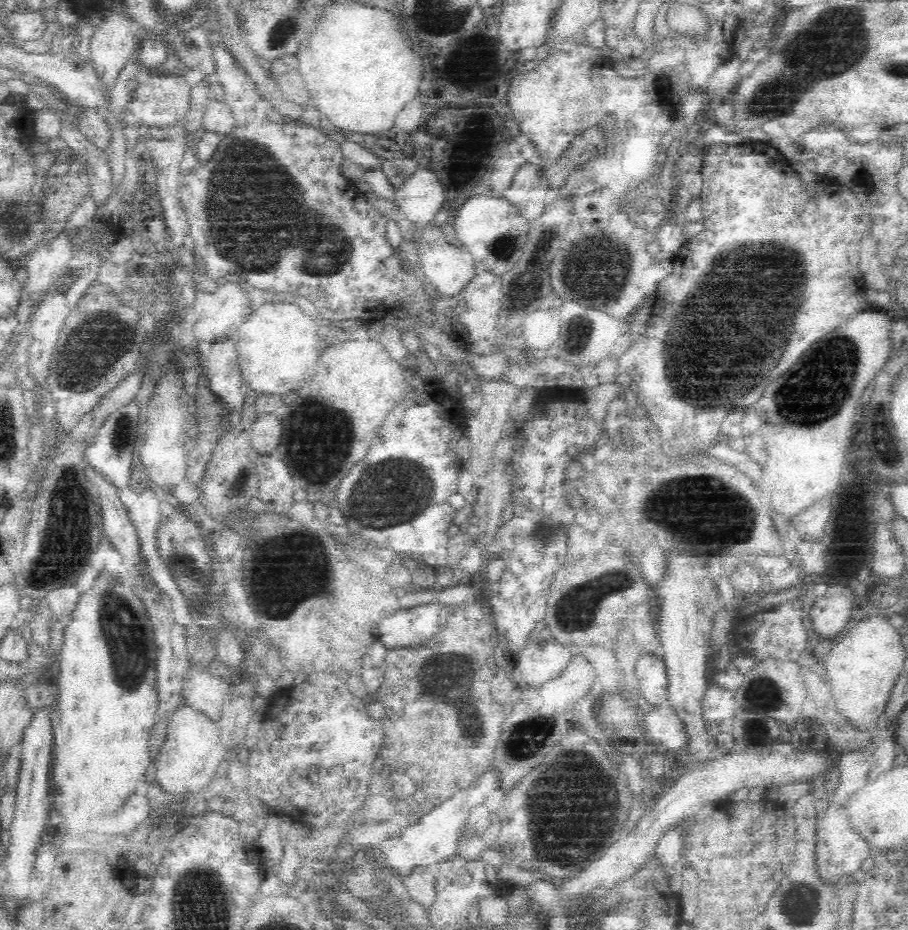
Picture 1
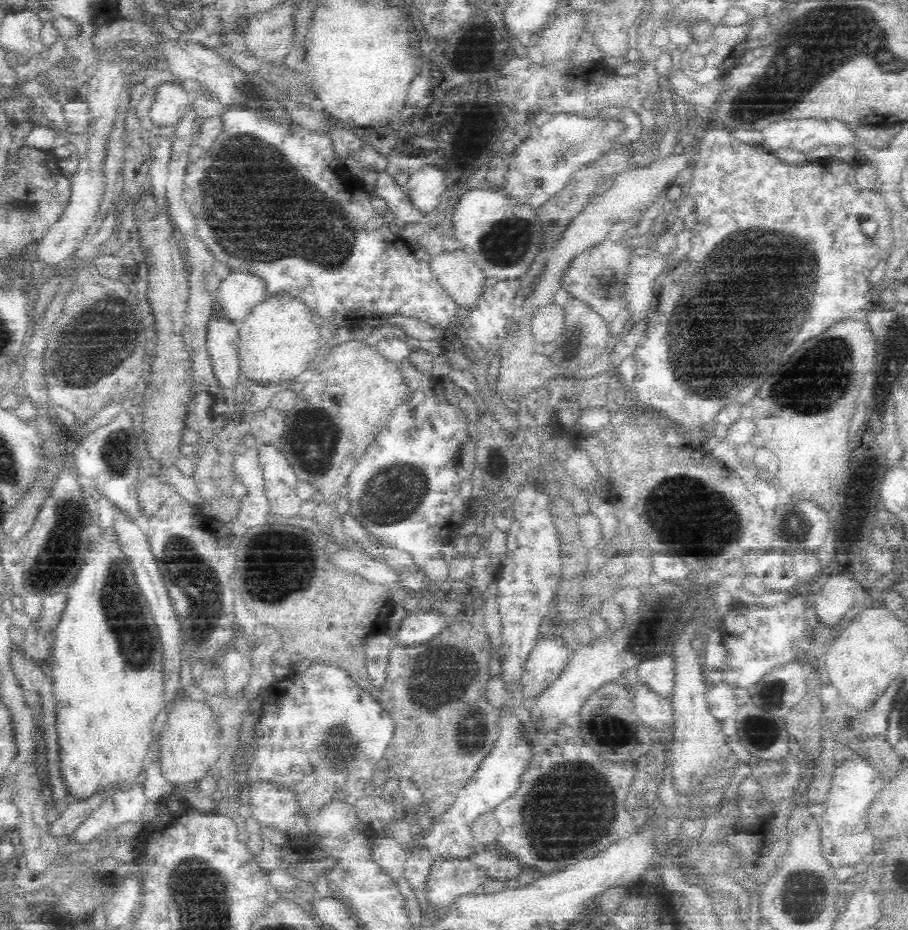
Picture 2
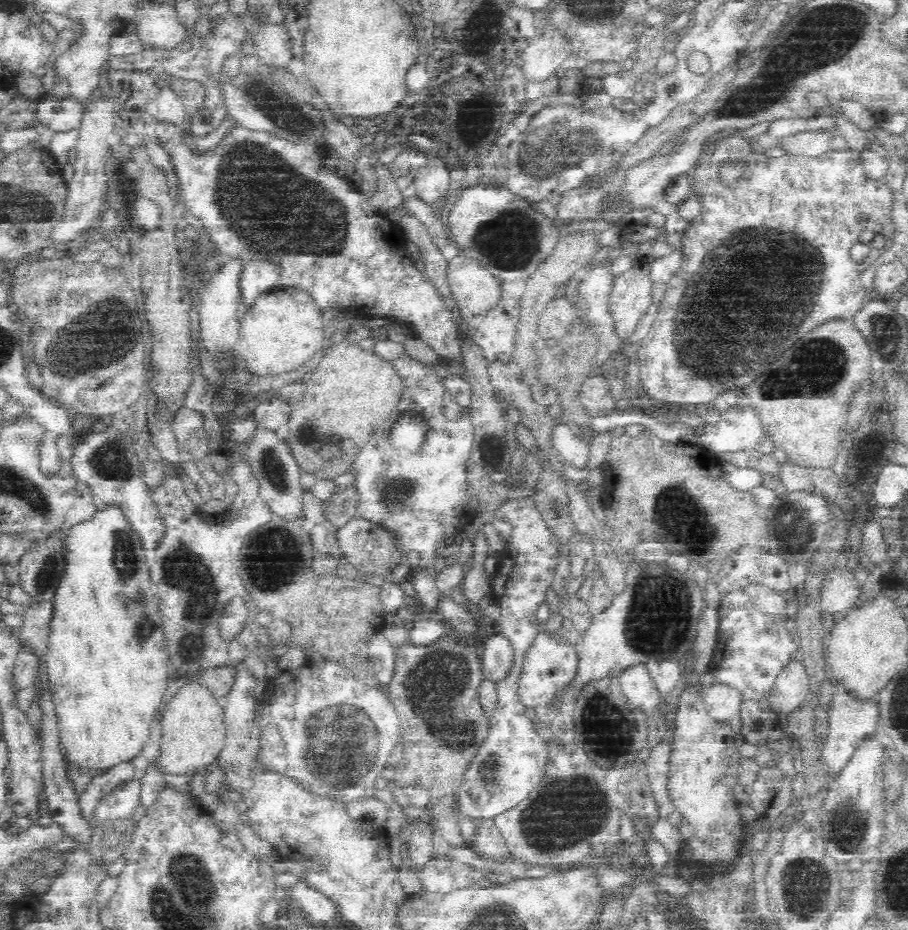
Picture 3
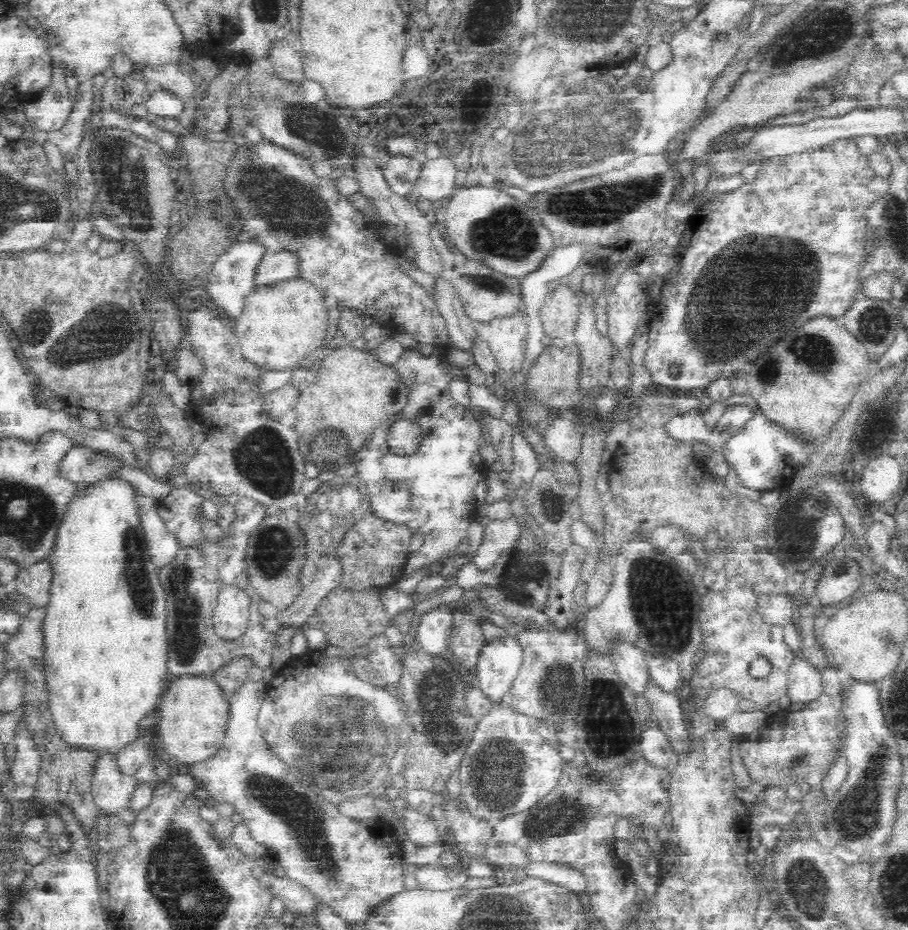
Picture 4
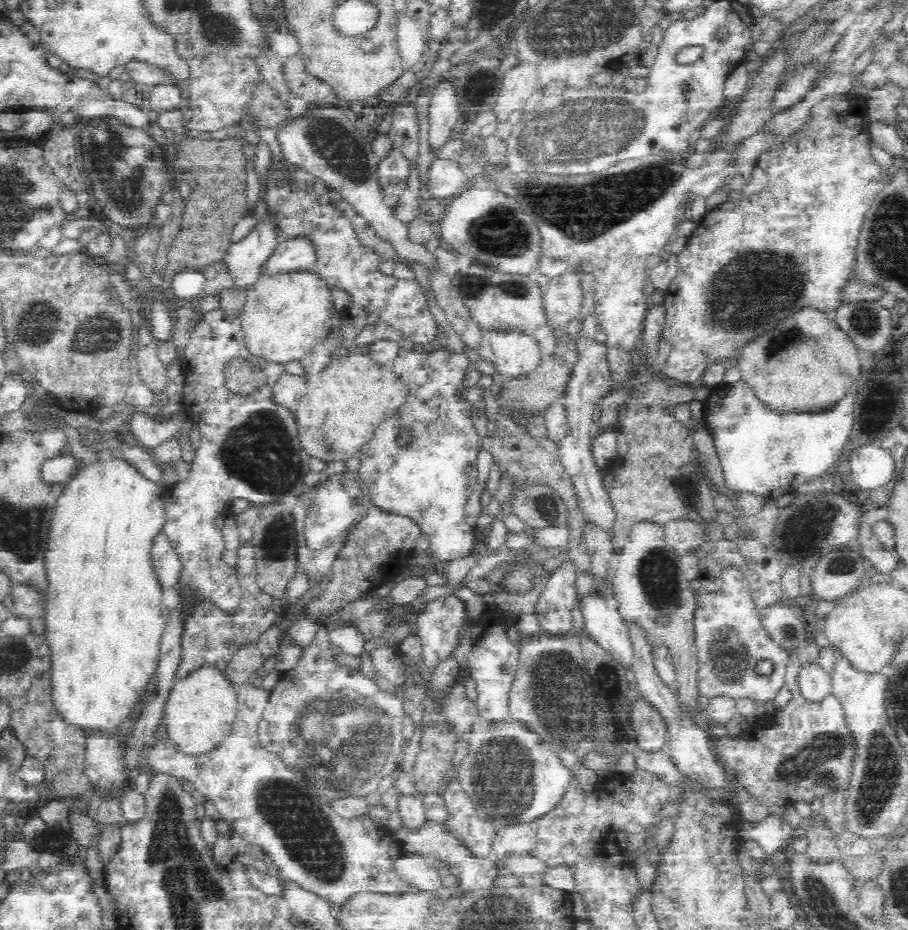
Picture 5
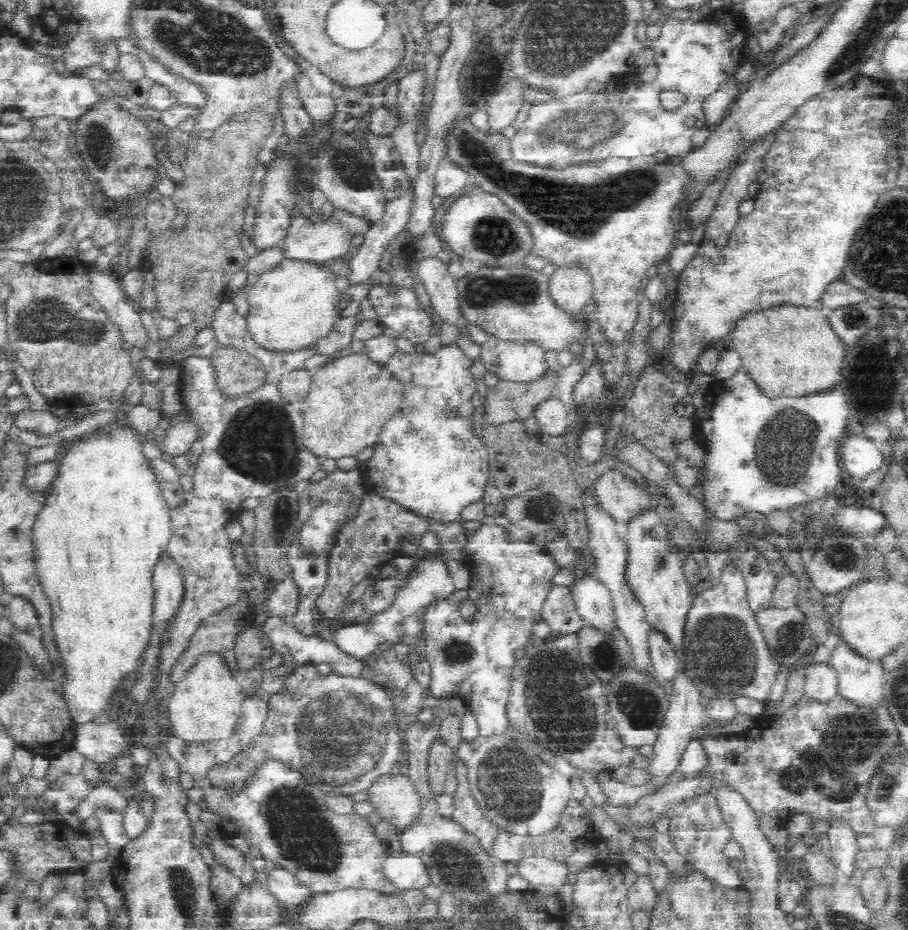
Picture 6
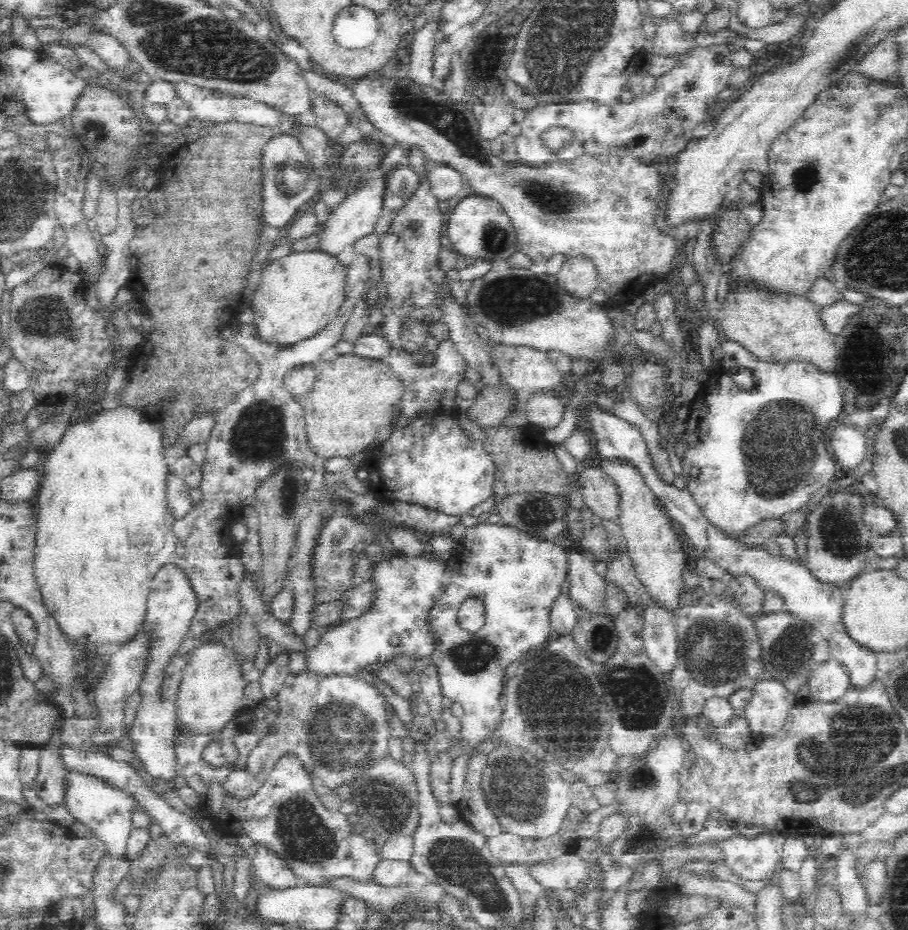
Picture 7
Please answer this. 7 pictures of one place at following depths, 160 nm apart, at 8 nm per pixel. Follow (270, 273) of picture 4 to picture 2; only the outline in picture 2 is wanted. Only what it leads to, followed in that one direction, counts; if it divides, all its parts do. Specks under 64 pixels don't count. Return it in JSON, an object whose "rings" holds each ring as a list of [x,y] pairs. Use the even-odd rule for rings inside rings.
{"rings":[[[223,271],[222,282],[213,295],[211,314],[230,324],[242,324],[264,300],[262,280],[245,271]]]}

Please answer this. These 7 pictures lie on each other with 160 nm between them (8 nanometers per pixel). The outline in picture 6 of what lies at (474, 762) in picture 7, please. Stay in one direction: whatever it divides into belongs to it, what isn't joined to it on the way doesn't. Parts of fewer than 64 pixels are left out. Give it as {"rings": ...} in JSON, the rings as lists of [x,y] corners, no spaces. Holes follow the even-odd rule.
{"rings":[[[457,762],[454,767],[457,786],[453,796],[454,810],[451,820],[460,825],[466,833],[474,835],[483,851],[489,851],[501,830],[488,822],[480,810],[471,793],[465,766]]]}

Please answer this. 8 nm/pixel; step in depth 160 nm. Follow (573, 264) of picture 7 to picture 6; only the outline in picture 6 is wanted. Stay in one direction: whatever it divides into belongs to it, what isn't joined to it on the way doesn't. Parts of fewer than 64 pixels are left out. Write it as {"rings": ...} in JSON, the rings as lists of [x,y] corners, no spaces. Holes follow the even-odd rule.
{"rings":[[[576,266],[558,267],[547,287],[549,299],[566,314],[579,314],[593,295],[590,275]]]}

